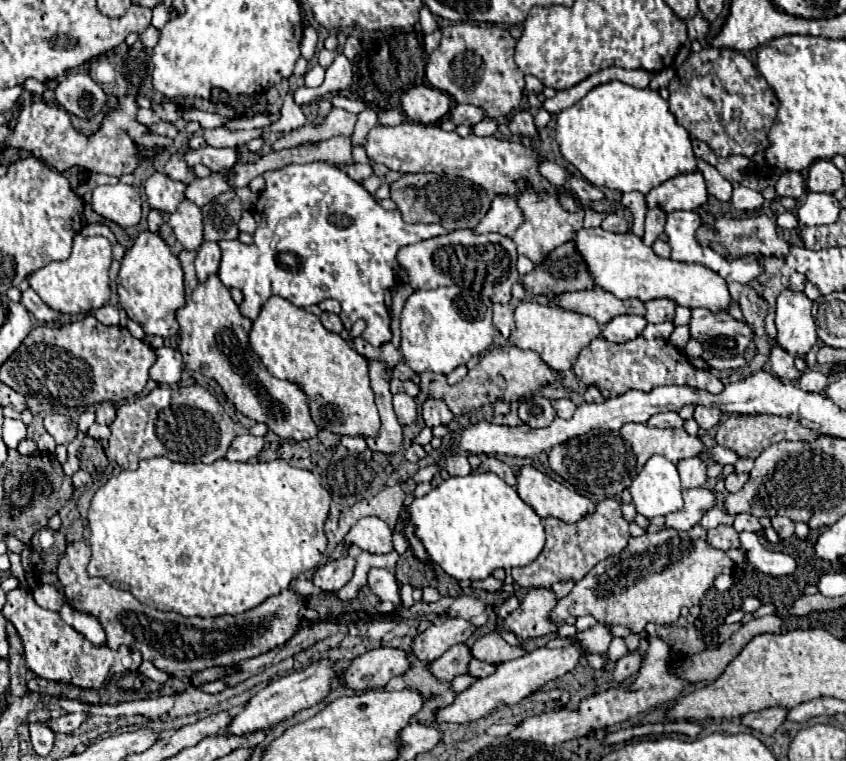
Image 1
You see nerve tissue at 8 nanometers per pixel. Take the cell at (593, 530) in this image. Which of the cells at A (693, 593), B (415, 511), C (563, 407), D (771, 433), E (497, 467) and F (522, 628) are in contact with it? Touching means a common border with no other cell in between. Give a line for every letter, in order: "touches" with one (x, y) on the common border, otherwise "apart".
A: touches (606, 558)
B: touches (539, 553)
C: apart
D: apart
E: apart
F: touches (539, 587)

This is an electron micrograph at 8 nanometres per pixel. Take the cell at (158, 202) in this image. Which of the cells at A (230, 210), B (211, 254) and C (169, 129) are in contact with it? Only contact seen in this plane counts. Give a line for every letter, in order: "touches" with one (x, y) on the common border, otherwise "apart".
A: apart
B: apart
C: apart

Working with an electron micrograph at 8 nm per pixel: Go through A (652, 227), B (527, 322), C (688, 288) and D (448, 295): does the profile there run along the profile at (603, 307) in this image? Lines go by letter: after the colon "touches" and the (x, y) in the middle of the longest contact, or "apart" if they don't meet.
A: apart
B: touches (577, 312)
C: touches (616, 296)
D: apart

